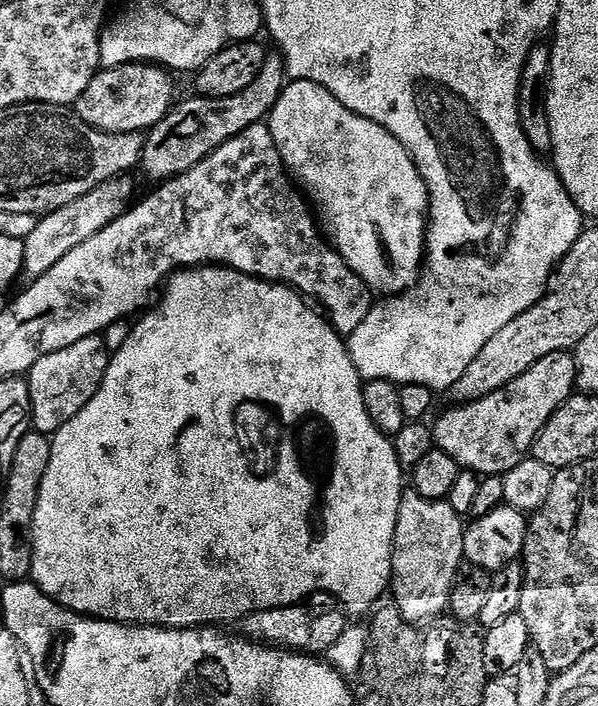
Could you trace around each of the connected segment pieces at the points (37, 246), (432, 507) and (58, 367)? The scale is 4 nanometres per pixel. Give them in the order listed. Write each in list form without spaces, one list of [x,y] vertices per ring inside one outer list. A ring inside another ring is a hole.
[[[125,174],[108,180],[102,186],[95,187],[82,198],[76,198],[67,206],[52,211],[50,215],[41,217],[30,236],[24,240],[24,267],[23,273],[27,274],[27,279],[33,280],[52,269],[58,262],[70,252],[75,246],[86,242],[87,238],[92,238],[94,234],[101,232],[110,222],[114,221],[123,213],[133,199],[132,184],[133,177]]]
[[[415,490],[407,491],[400,500],[390,591],[405,623],[430,624],[449,609],[449,598],[465,561],[465,527],[463,517],[447,501],[422,498]]]
[[[103,335],[82,338],[82,342],[74,342],[74,346],[66,346],[66,350],[46,354],[34,362],[26,379],[32,407],[30,424],[35,431],[55,434],[87,406],[94,394],[98,394],[110,359],[110,348],[108,352],[104,339]]]

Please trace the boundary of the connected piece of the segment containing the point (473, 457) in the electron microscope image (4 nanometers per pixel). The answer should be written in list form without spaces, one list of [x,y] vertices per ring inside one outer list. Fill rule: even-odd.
[[[567,352],[550,354],[534,366],[530,366],[530,370],[526,370],[526,374],[522,374],[518,378],[514,378],[514,382],[502,386],[502,390],[494,390],[494,394],[486,394],[486,398],[478,398],[469,404],[449,407],[449,412],[444,412],[437,418],[432,432],[427,428],[427,423],[405,423],[403,430],[394,438],[398,462],[405,470],[411,470],[414,466],[418,466],[418,462],[422,462],[422,458],[426,458],[426,454],[432,452],[435,444],[435,447],[450,454],[450,458],[454,458],[454,462],[460,465],[461,469],[477,473],[484,478],[503,477],[531,453],[532,444],[538,438],[542,426],[546,426],[546,422],[550,422],[552,415],[574,395],[575,388],[575,359]]]

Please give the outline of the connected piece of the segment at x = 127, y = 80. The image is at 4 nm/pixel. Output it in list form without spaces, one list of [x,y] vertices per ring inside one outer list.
[[[120,64],[96,73],[74,105],[76,119],[110,134],[147,133],[174,107],[172,80],[165,69],[151,64]]]

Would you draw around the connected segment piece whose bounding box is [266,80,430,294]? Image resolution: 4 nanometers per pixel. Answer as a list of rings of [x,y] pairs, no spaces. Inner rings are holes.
[[[305,80],[285,83],[266,123],[289,177],[310,201],[327,243],[344,259],[345,266],[371,291],[399,294],[412,287],[426,251],[428,187],[402,142],[378,122],[346,110],[322,86]]]

